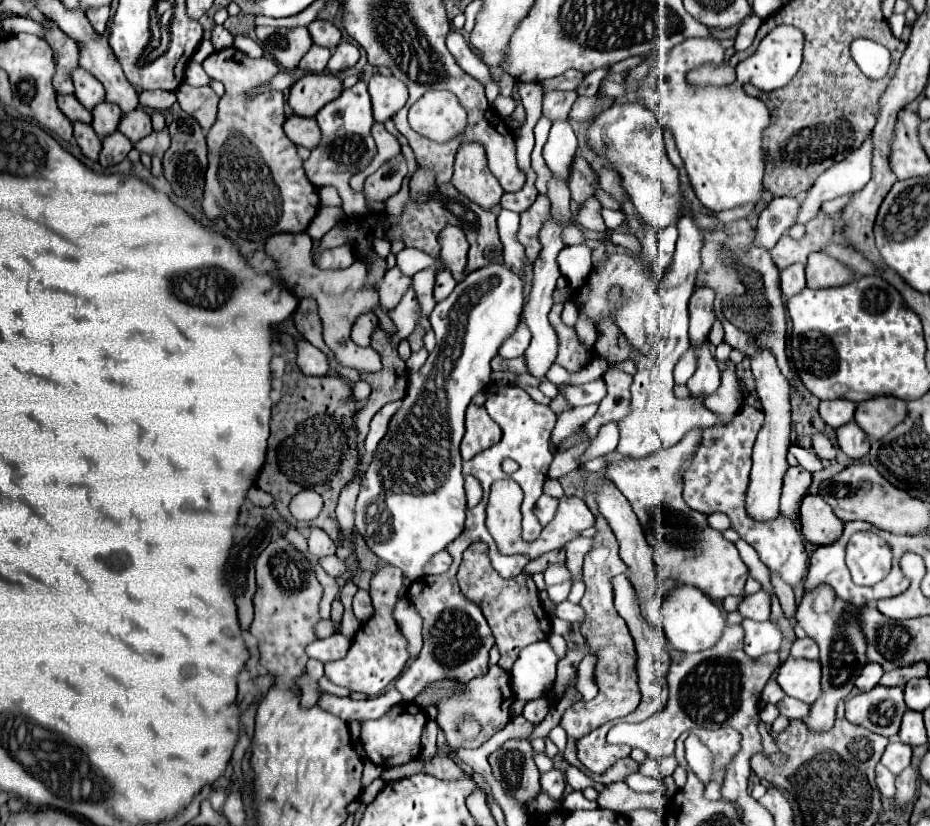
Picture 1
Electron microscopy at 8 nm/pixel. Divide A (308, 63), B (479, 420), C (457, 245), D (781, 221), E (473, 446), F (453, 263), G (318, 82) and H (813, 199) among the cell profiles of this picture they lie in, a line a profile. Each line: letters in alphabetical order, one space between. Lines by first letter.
A
B E
C F
D
G
H

